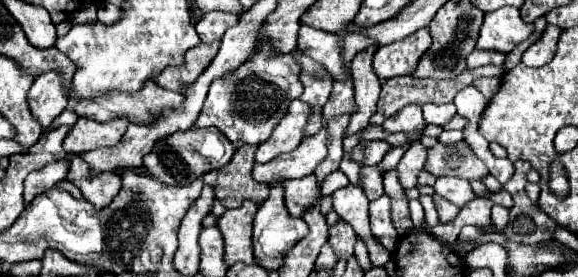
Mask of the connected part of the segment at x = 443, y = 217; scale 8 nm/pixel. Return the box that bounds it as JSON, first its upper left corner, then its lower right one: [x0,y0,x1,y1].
[433,196,459,222]

